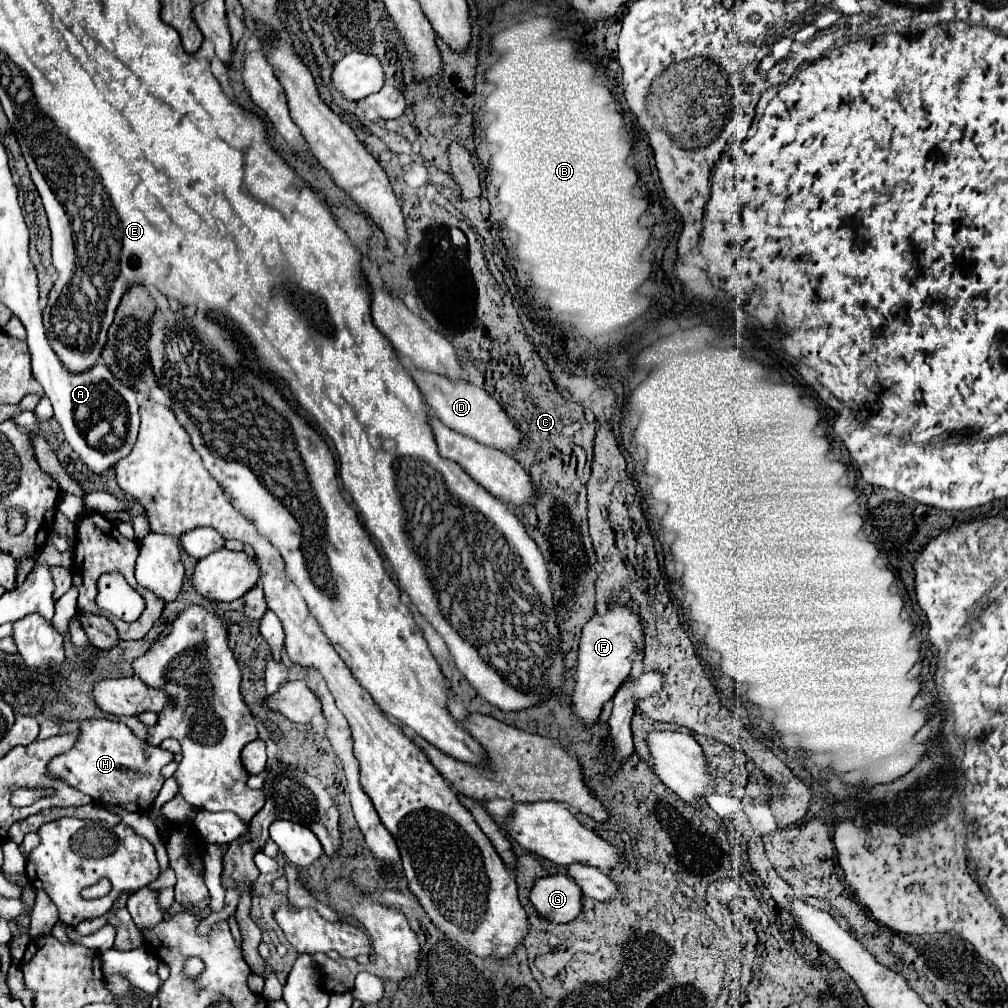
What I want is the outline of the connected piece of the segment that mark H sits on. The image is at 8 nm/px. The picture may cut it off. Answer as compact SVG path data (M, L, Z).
M89 718L81 720L77 730L79 736L75 746L55 756L49 764L49 772L91 796L95 802L117 804L129 812L137 812L137 806L147 810L163 786L161 768L173 760L173 754L139 740L123 722L117 720Z

